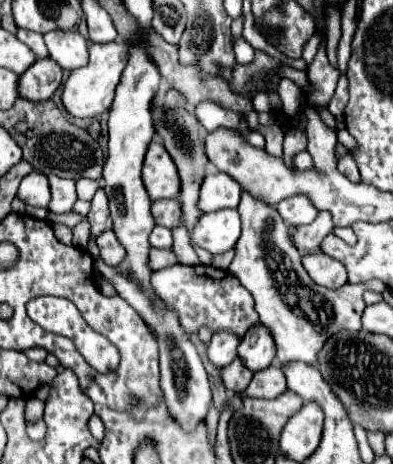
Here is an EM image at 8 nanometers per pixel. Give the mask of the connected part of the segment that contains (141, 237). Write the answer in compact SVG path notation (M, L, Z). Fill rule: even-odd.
M139 45L129 47L129 63L121 77L121 87L117 87L117 95L111 107L109 117L109 157L103 167L105 193L109 197L109 209L113 219L113 233L117 241L125 249L125 259L117 267L99 267L99 273L107 283L111 283L119 297L123 297L145 321L145 325L155 333L159 343L159 369L161 369L161 389L165 393L165 403L169 413L181 421L181 427L187 431L193 429L199 421L207 417L207 409L211 405L211 387L209 377L205 373L203 361L189 341L189 335L179 323L175 311L171 311L161 299L157 299L151 287L151 267L149 267L149 233L155 227L151 217L151 201L147 197L145 185L141 181L141 165L147 151L147 145L153 137L153 119L149 115L149 103L153 101L159 89L157 67L149 63L149 55Z

